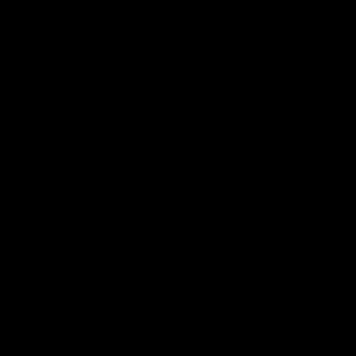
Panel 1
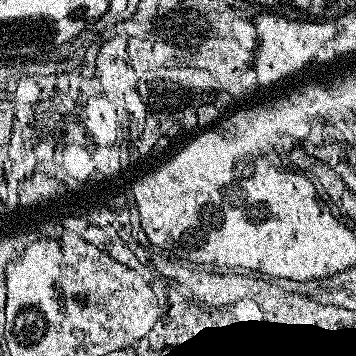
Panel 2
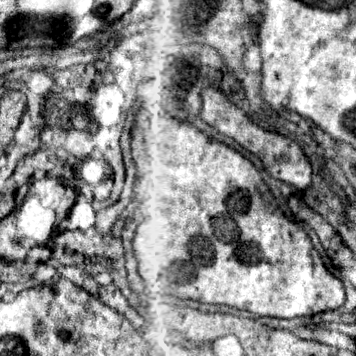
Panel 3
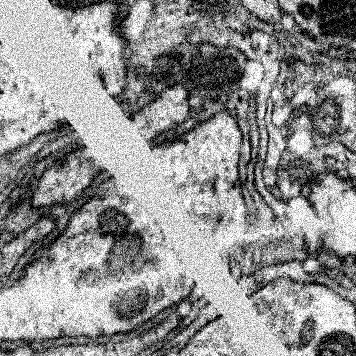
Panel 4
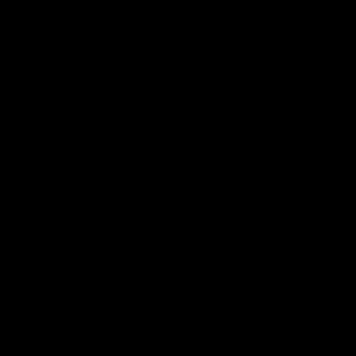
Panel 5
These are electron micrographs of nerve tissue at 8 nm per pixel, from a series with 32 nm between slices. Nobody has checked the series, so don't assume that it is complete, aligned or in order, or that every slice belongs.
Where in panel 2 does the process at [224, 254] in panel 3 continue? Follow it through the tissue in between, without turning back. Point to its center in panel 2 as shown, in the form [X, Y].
[214, 195]

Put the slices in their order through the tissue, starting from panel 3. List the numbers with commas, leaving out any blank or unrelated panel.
3, 2, 4

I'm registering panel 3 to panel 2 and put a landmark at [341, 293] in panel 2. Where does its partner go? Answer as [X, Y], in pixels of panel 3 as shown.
[321, 330]

